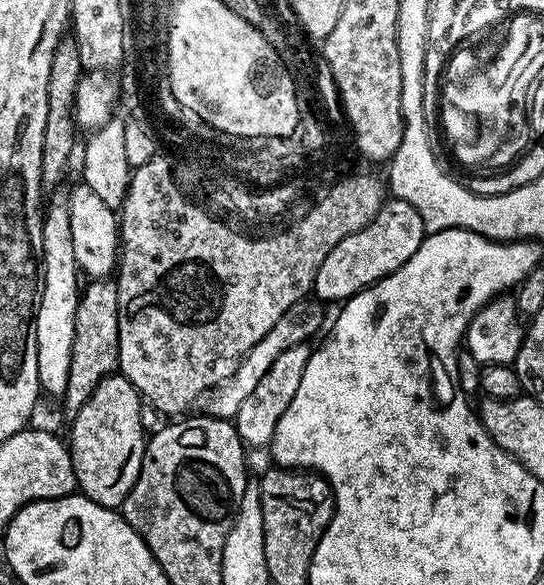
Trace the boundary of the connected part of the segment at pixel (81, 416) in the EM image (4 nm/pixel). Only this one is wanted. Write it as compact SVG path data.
M116 373L99 382L85 405L81 405L81 409L70 420L69 446L75 481L78 490L97 505L112 509L122 508L125 497L129 497L129 489L133 489L137 481L137 473L141 473L145 446L143 411L145 412L145 407L139 398L139 390L124 375Z

